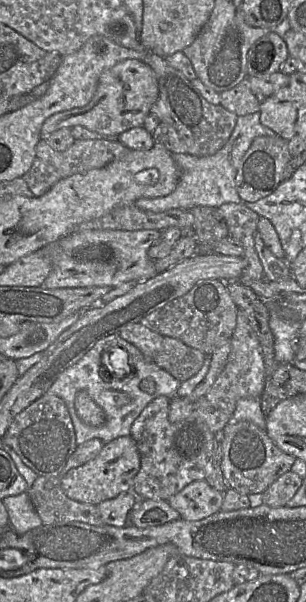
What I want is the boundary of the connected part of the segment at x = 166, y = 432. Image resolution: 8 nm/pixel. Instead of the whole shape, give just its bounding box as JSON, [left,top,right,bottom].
[129,396,219,501]

